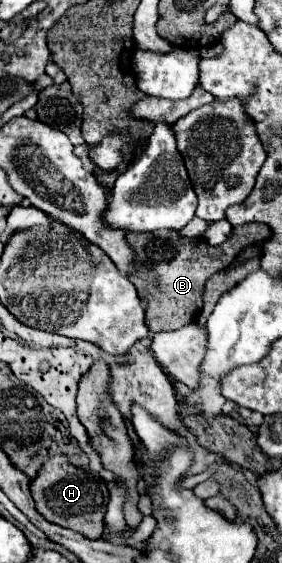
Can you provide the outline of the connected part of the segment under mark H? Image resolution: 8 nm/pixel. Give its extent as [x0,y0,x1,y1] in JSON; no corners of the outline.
[31,457,109,539]

